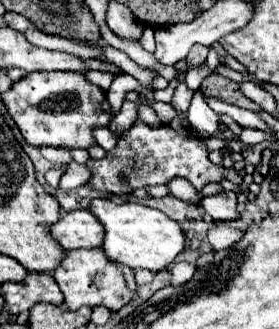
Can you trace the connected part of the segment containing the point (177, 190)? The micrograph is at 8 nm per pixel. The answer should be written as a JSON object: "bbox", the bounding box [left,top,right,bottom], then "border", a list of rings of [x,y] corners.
{"bbox":[165,179,197,201],"border":[[[171,179],[165,185],[167,185],[171,195],[175,195],[175,197],[179,197],[183,201],[193,201],[195,195],[197,195],[197,191],[187,181],[183,181],[183,179]]]}

